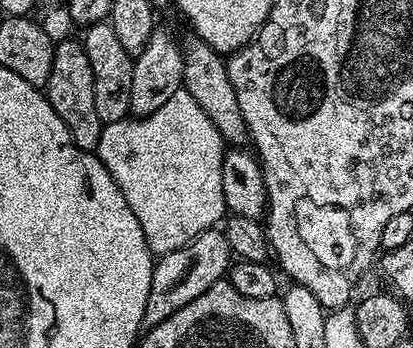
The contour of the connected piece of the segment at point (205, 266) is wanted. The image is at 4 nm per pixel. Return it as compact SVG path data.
M219 228L201 232L201 236L189 244L162 255L153 268L153 280L149 280L149 300L145 300L143 330L152 330L157 324L169 320L173 312L185 308L189 300L197 300L201 292L208 290L214 282L226 275L232 261L227 235Z

